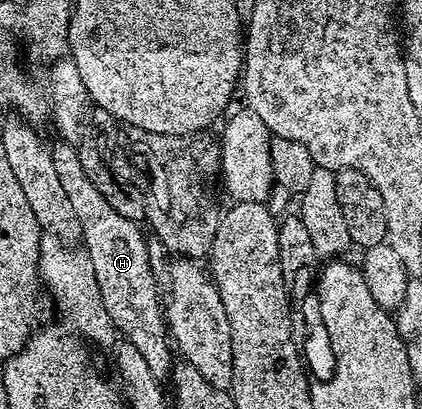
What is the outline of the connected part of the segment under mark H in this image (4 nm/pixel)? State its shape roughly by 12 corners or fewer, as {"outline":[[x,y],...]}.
{"outline":[[50,147],[112,328],[154,379],[166,320],[140,225],[110,208],[77,148]]}

